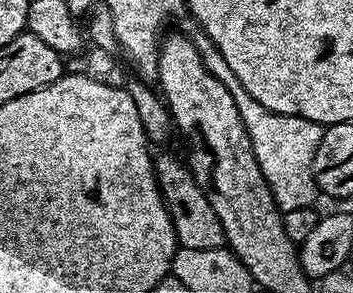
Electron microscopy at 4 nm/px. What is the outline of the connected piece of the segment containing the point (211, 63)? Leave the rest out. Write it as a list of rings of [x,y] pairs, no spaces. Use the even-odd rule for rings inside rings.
[[[198,33],[195,41],[207,72],[211,72],[211,76],[221,81],[227,92],[231,92],[235,108],[239,108],[239,116],[243,116],[243,124],[249,133],[255,156],[259,160],[259,168],[271,188],[271,196],[277,209],[284,212],[304,206],[312,207],[313,201],[319,198],[317,182],[313,178],[313,161],[321,143],[323,133],[321,123],[290,114],[276,114],[263,108],[263,104],[259,104],[259,100],[255,100],[251,92],[247,92],[247,88],[239,84],[239,76],[231,72],[227,60],[223,60],[219,48],[215,48],[215,44],[207,35]]]

